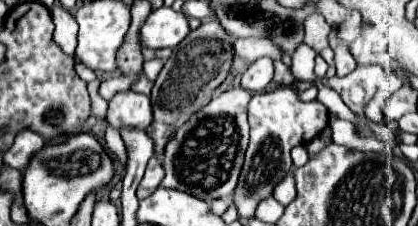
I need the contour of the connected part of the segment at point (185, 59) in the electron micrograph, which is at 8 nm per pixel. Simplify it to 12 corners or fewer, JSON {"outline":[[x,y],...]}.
{"outline":[[217,19],[191,31],[165,61],[147,135],[165,145],[205,107],[231,69]]}

